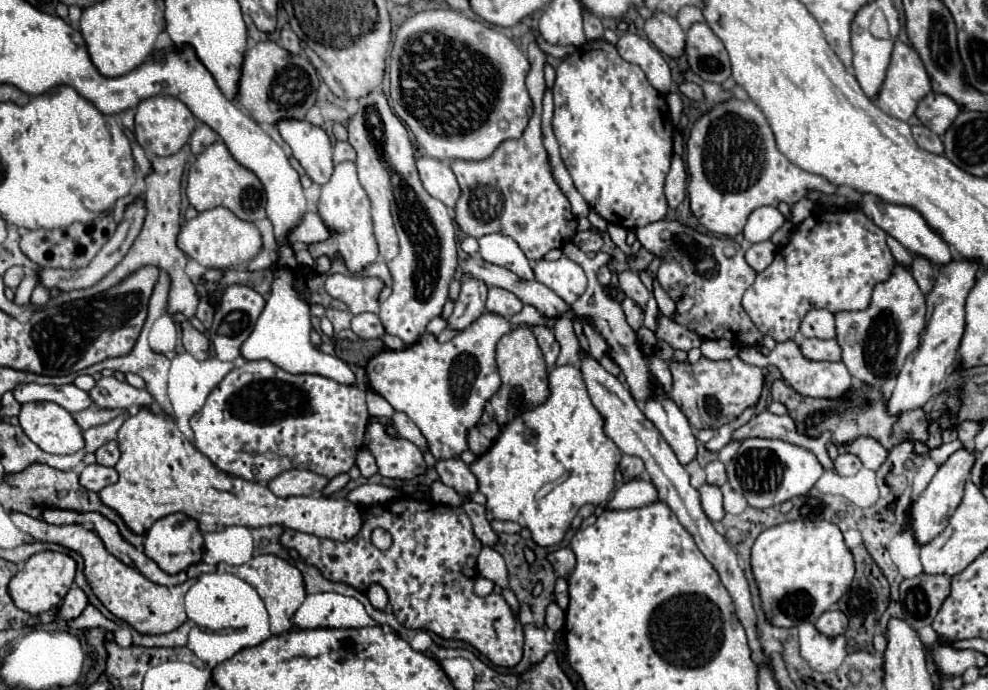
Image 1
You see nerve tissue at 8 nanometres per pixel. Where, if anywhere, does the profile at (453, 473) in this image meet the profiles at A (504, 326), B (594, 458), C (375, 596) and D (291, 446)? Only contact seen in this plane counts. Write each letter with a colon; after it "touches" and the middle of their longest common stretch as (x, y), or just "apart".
A: touches (446, 458)
B: touches (474, 476)
C: apart
D: apart

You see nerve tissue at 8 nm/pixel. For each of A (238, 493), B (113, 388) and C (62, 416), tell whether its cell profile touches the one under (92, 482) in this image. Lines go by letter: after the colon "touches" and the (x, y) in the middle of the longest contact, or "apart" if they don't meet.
A: touches (111, 484)
B: apart
C: apart

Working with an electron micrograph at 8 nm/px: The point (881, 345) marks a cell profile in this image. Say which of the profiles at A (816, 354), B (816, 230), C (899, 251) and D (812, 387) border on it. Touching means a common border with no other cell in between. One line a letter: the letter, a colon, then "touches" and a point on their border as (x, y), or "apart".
A: touches (840, 348)
B: touches (871, 295)
C: touches (903, 266)
D: touches (847, 369)

